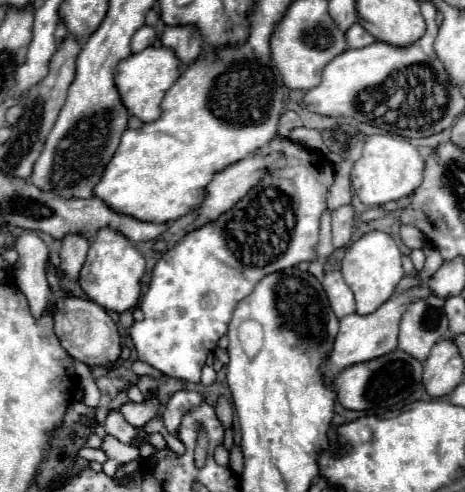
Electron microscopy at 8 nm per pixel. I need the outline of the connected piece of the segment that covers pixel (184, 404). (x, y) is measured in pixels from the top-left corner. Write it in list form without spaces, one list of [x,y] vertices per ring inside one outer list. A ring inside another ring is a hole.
[[[188,390],[176,392],[170,398],[170,402],[166,406],[166,412],[162,416],[164,426],[166,426],[166,432],[170,436],[178,436],[178,428],[180,428],[182,416],[186,416],[186,412],[192,412],[194,408],[198,408],[204,402],[206,402],[206,398],[200,392],[188,392]]]

